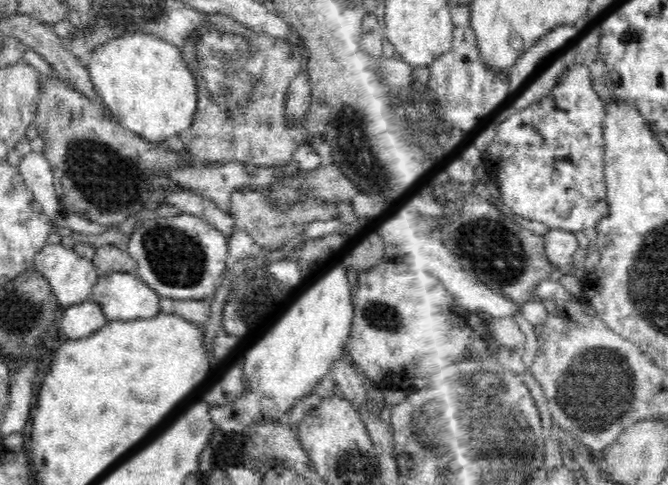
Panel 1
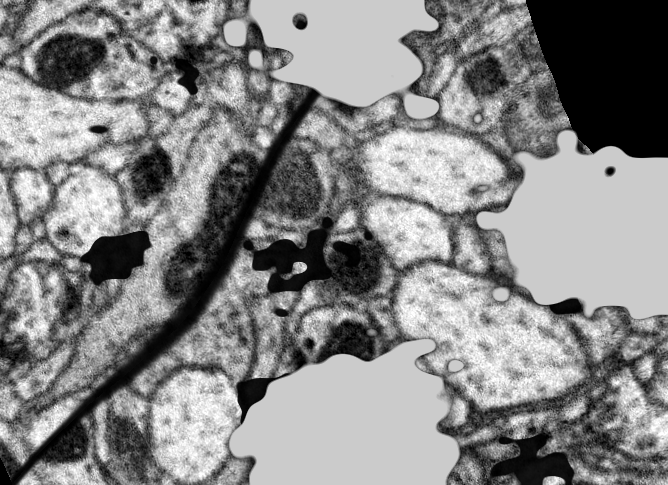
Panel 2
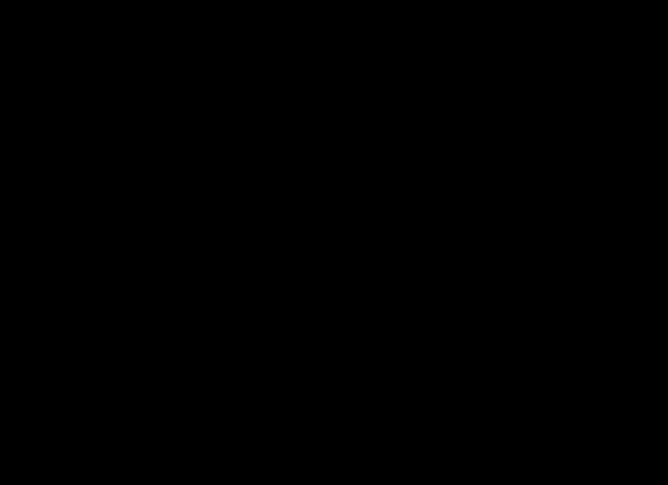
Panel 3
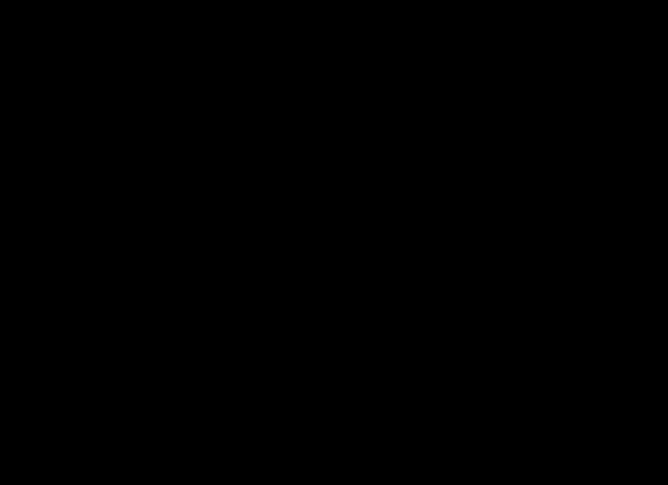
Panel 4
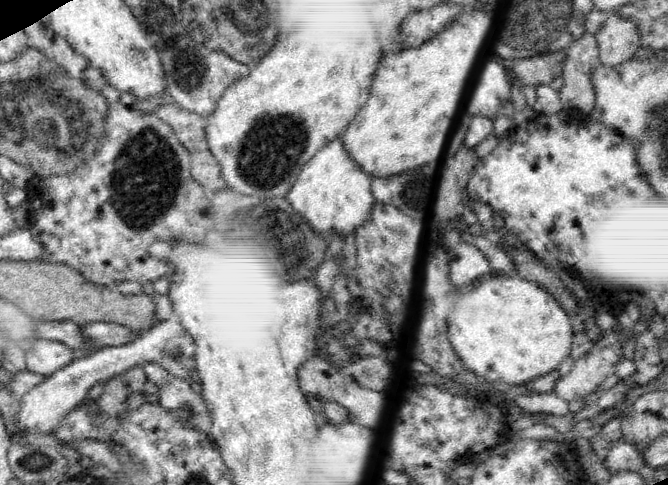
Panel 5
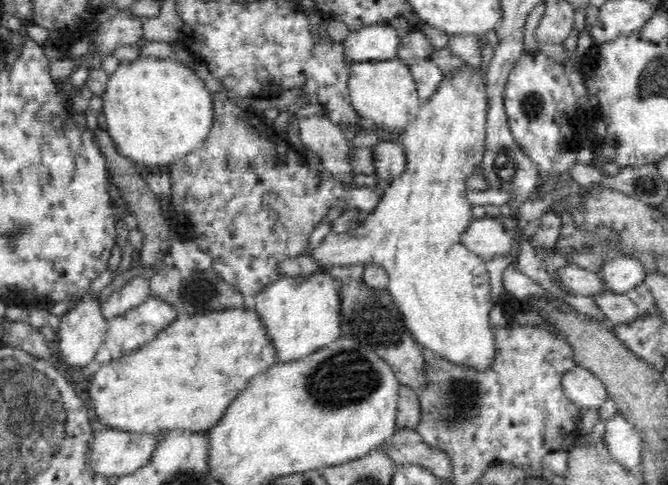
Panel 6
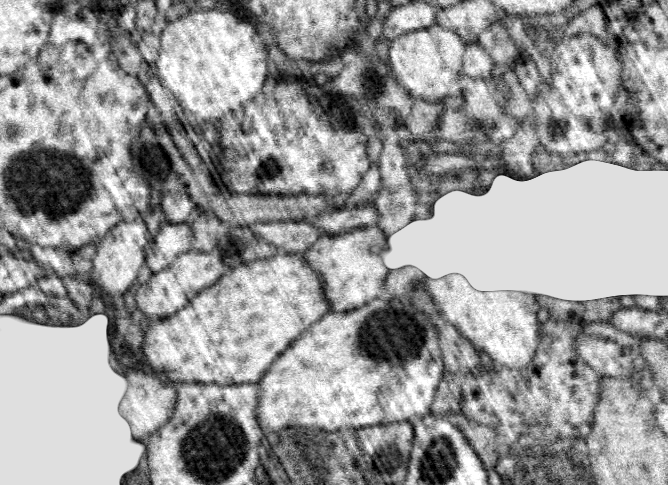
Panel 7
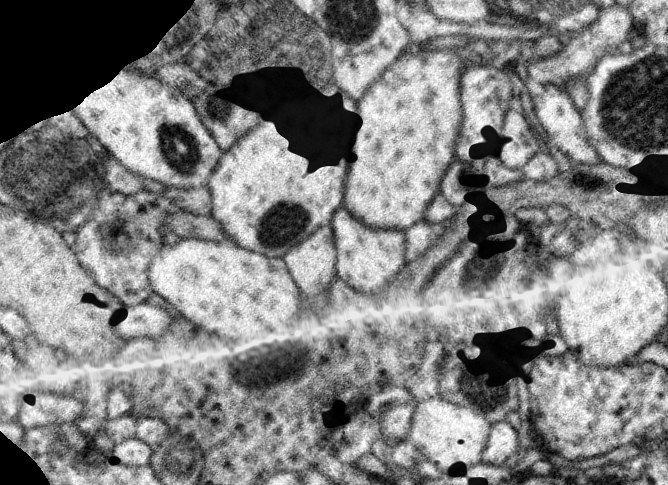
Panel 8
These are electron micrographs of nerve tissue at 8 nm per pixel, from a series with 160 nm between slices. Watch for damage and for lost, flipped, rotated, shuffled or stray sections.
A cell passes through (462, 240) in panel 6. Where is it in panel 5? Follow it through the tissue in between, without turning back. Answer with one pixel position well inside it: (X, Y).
(167, 344)

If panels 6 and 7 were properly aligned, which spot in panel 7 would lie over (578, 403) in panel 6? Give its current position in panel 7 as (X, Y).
(610, 384)

